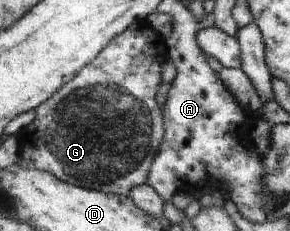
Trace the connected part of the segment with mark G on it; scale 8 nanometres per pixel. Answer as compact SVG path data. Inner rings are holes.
M138 21L132 24L130 28L127 28L122 34L116 36L114 40L100 54L98 58L84 67L84 72L80 71L80 76L76 76L74 80L66 83L52 100L48 100L46 104L42 104L38 110L36 110L36 120L23 128L18 134L21 143L21 157L23 158L23 165L38 168L41 171L48 171L49 173L55 173L56 178L60 178L64 182L73 185L87 186L89 189L94 189L106 194L124 195L130 197L132 190L136 186L146 184L153 165L155 164L156 157L161 151L162 144L165 140L165 126L164 116L162 116L162 110L156 102L156 94L158 94L158 86L162 82L162 70L164 70L164 64L168 62L169 52L167 47L167 39L161 36L156 30L152 29L152 26L147 21ZM128 76L128 90L121 85L120 78Z

